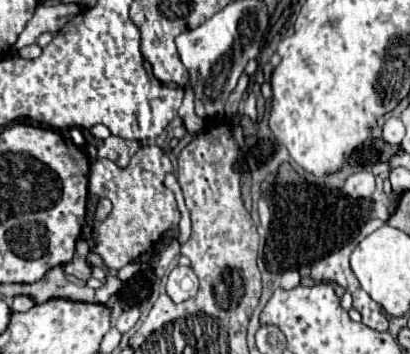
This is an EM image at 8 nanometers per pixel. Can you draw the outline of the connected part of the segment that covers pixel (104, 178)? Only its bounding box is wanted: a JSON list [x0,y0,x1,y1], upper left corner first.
[89,145,181,269]

